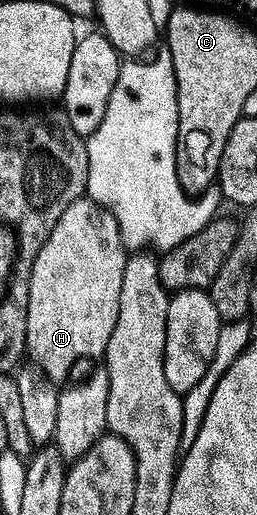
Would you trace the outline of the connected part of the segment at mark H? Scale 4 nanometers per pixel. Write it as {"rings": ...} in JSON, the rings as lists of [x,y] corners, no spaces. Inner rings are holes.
{"rings":[[[90,199],[73,203],[57,223],[49,243],[37,255],[31,272],[27,310],[27,357],[30,364],[38,369],[52,383],[67,383],[72,380],[71,372],[79,361],[88,357],[91,361],[102,362],[107,356],[109,339],[117,331],[117,315],[121,311],[121,283],[125,283],[125,267],[129,260],[129,250],[117,219],[110,209]]]}

